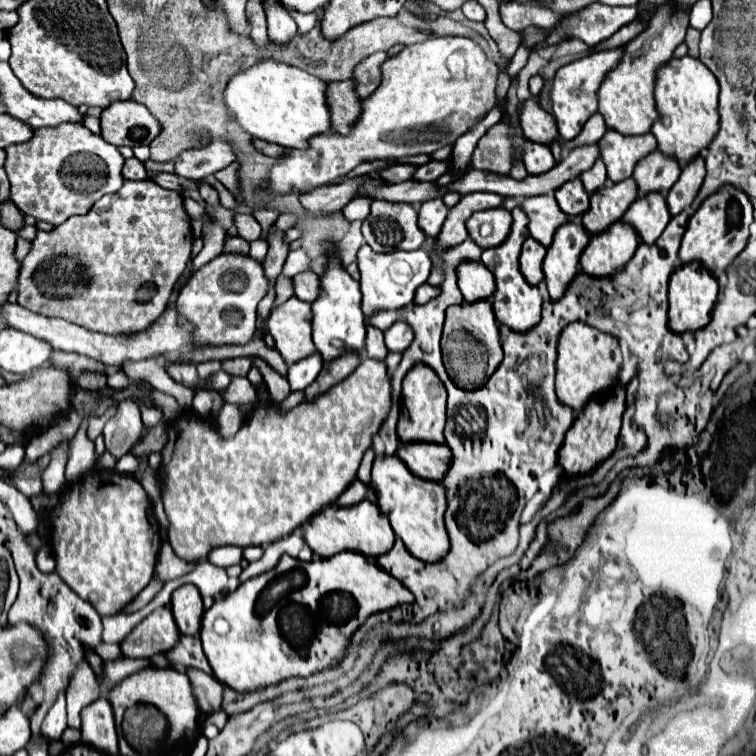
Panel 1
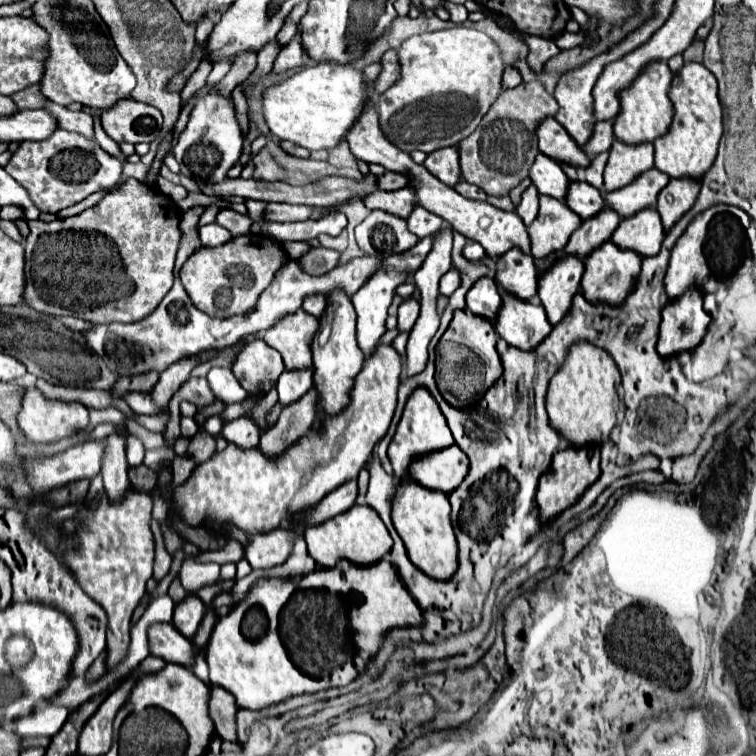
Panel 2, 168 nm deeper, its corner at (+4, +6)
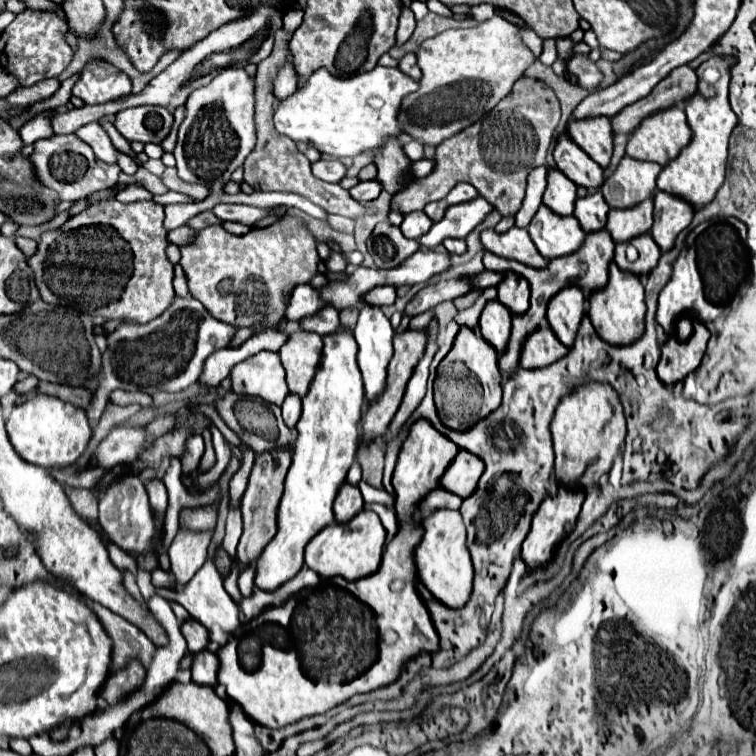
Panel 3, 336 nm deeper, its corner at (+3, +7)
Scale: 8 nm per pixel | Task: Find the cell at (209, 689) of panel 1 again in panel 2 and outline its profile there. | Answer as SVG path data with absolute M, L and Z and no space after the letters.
M212 686L210 692L210 714L216 724L216 734L222 740L228 742L238 742L236 734L236 700L230 692L224 692L220 686Z

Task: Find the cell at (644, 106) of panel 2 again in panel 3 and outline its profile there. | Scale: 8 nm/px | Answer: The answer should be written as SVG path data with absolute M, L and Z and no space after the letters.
M679 105L661 109L645 117L631 133L627 143L627 155L639 161L655 161L665 165L669 159L689 143L691 129L685 119L685 111Z

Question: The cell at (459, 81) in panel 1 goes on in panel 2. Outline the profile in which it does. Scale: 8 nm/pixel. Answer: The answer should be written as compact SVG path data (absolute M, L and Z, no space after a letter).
M454 26L412 36L400 46L398 52L402 78L380 96L380 126L384 128L388 140L392 140L392 144L400 146L400 150L404 152L422 150L430 154L446 146L456 146L478 128L482 116L490 110L490 106L502 92L502 74L506 70L502 50L488 34L474 28Z

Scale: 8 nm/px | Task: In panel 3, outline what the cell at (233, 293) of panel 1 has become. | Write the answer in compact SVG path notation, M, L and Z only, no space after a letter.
M281 217L281 221L255 229L247 235L231 235L227 233L221 225L217 227L205 227L199 231L195 241L187 247L181 247L181 267L187 275L189 283L189 293L205 305L205 309L219 321L237 325L237 327L249 327L255 325L257 321L267 319L269 323L277 323L279 329L285 327L283 313L285 313L285 291L299 285L299 283L309 283L309 279L317 273L317 263L319 255L315 249L315 237L307 231L307 227L293 217Z

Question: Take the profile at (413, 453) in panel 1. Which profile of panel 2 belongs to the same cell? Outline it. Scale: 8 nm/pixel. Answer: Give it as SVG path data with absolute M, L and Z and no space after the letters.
M454 444L446 448L446 452L432 452L432 456L416 460L416 464L412 464L412 480L428 490L450 494L462 484L468 468L468 456Z

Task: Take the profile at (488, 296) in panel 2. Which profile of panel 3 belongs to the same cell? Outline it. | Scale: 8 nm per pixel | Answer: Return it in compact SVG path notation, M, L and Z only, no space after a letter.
M497 299L487 301L485 309L481 311L479 331L497 351L503 351L511 333L511 311Z

